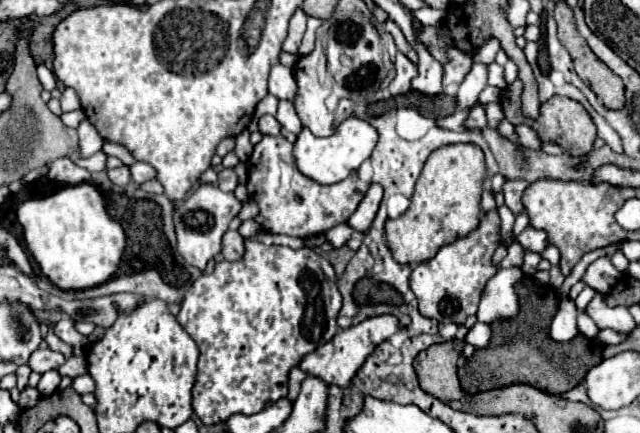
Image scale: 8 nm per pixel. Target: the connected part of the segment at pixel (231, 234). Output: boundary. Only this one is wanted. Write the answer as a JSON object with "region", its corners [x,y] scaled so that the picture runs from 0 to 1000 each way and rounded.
{"region":[[[355,533],[355,538],[348,543],[348,575],[345,575],[348,594],[352,594],[355,603],[370,603],[370,598],[377,598],[380,584],[383,584],[380,561],[383,561],[383,557],[380,557],[380,547],[373,543],[373,533]]]}

